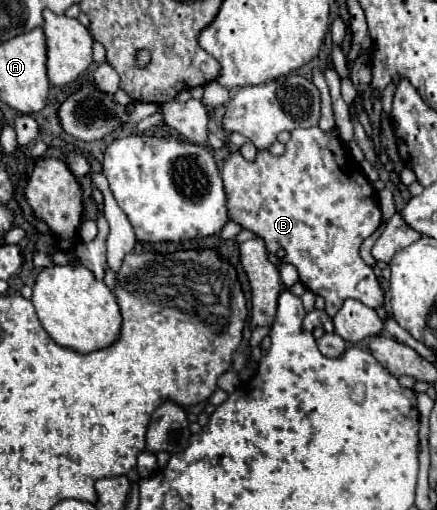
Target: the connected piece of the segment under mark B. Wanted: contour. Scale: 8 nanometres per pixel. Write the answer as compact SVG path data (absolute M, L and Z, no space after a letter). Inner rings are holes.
M319 126L295 128L295 130L291 130L291 138L289 138L287 148L285 148L285 152L283 152L281 156L271 156L267 150L259 150L259 152L257 152L257 158L255 158L253 162L249 162L249 160L245 160L239 152L231 152L231 154L225 158L225 162L223 162L221 176L223 176L225 192L229 194L229 218L231 218L233 222L241 224L245 230L253 232L255 236L263 238L263 242L265 242L265 246L267 246L267 254L269 254L267 258L269 258L271 264L275 264L277 268L279 268L281 264L293 264L293 266L297 268L297 272L299 272L299 280L301 280L313 294L325 298L325 312L329 314L329 318L333 318L333 316L337 314L337 310L341 308L341 304L343 304L347 298L361 300L361 302L363 302L365 306L369 306L369 308L383 306L383 290L381 290L381 286L379 286L379 280L375 278L373 268L367 266L367 264L363 262L363 258L359 256L359 246L361 246L361 242L363 242L365 238L369 238L369 236L377 230L377 226L379 226L379 222L381 222L379 198L377 198L377 192L375 192L373 184L365 178L361 166L349 156L349 150L347 150L347 146L343 144L343 140L341 140L341 136L339 136L339 128L333 128L333 130L329 130L329 132L323 132ZM279 250L285 250L285 256L283 256L281 260L279 260L279 256L277 256Z

